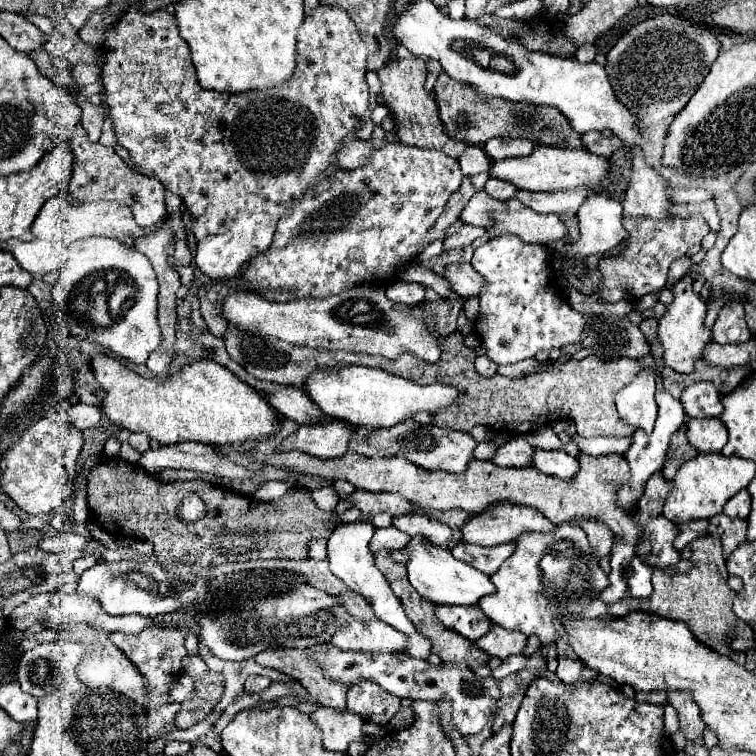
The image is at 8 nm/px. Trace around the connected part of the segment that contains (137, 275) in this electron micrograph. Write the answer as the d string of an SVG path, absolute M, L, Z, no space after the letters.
M91 236L75 240L69 246L69 258L53 288L53 300L73 318L71 334L75 338L97 342L129 362L145 364L147 356L161 342L157 290L155 270L145 254L115 238Z

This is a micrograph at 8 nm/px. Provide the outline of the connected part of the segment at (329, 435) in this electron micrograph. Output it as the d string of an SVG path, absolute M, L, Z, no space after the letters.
M345 422L301 426L293 434L293 450L301 450L317 458L335 458L347 452L347 444L351 436L353 430L349 430Z

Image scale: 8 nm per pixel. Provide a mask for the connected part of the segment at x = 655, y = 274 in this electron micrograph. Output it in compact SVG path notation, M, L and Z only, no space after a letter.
M691 216L691 218L671 218L671 220L651 220L651 218L623 218L623 224L627 224L627 232L629 232L629 242L627 248L619 254L619 256L609 256L609 258L601 258L599 260L599 270L601 270L601 286L597 288L597 298L603 302L619 302L619 300L627 300L627 302L635 302L645 294L651 292L659 292L661 288L665 288L667 284L667 272L673 260L681 258L687 254L689 246L699 244L703 240L703 236L709 232L707 222L701 216Z

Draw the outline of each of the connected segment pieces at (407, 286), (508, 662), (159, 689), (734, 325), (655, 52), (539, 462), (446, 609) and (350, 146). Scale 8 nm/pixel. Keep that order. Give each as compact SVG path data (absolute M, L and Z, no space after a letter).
M395 282L387 288L387 298L393 302L401 302L401 304L417 304L425 298L423 290L425 286L417 282Z
M515 654L515 656L505 658L505 660L503 660L503 664L501 664L499 668L495 668L495 670L493 670L493 676L495 676L497 680L503 680L505 676L509 676L509 674L513 674L513 672L523 670L525 666L527 666L527 658L525 658L523 654Z
M151 626L145 628L139 634L121 634L121 632L113 632L109 634L111 642L121 648L121 652L141 670L141 674L145 676L145 682L149 686L149 706L151 708L159 708L163 704L171 702L169 696L169 688L173 686L173 682L181 676L181 660L187 656L187 650L183 646L185 638L177 628L161 628L161 626Z
M729 302L721 308L717 322L711 330L711 338L713 342L717 340L717 344L729 344L729 342L739 344L751 340L751 332L745 324L745 312L741 302Z
M661 14L653 20L639 22L627 34L621 36L607 54L605 70L617 100L625 104L627 110L637 118L635 122L639 128L649 128L683 110L683 106L691 100L695 90L701 86L717 54L719 54L719 40L707 28L693 26L687 20L681 20L673 14Z
M533 450L531 466L543 474L551 474L557 478L573 478L577 474L577 458L569 456L563 450Z
M437 604L435 616L445 628L465 636L467 640L477 640L483 634L487 634L491 628L489 618L485 618L485 614L481 614L477 606L439 606Z
M351 140L341 148L341 154L337 154L337 160L343 170L355 170L355 168L367 164L367 160L371 158L373 152L375 152L373 144L369 144L365 140Z

